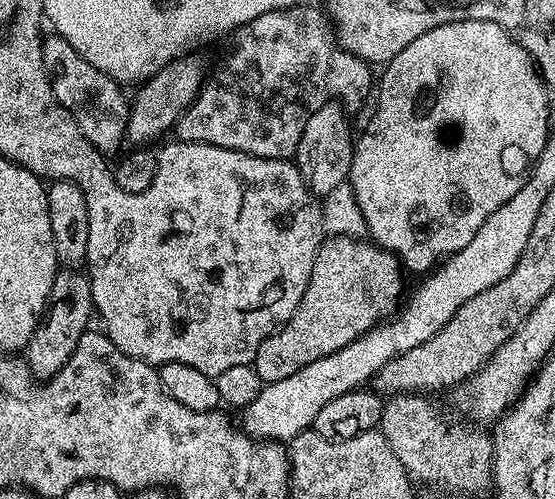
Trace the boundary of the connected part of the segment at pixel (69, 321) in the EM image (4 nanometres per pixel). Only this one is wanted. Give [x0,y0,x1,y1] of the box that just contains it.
[24,271,95,379]

